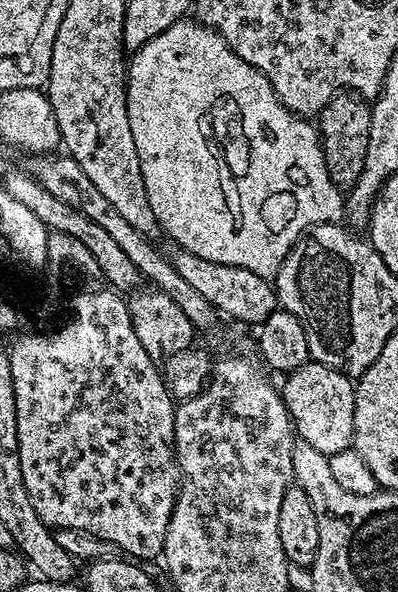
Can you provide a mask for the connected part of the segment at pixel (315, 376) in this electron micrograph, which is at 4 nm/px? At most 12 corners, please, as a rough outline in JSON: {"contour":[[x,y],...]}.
{"contour":[[320,361],[286,374],[281,396],[298,440],[352,448],[355,385]]}

